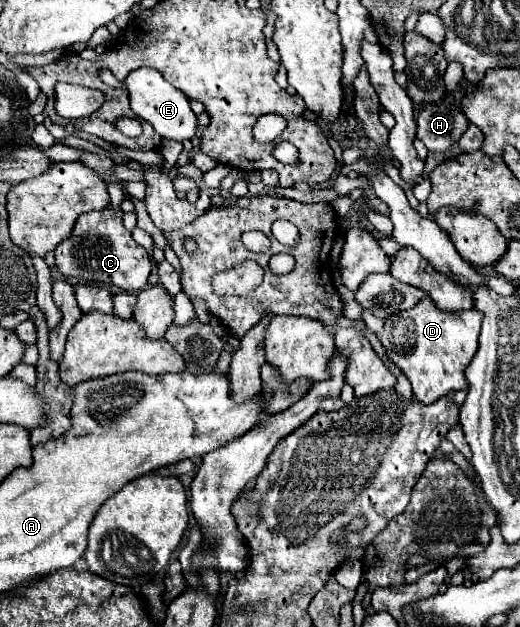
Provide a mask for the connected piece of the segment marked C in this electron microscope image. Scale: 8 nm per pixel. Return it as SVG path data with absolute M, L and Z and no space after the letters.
M103 209L81 215L71 231L71 237L65 239L55 251L59 273L73 279L87 279L89 283L97 285L115 285L123 291L145 289L151 271L151 259L123 227L121 215L123 211L119 209Z

